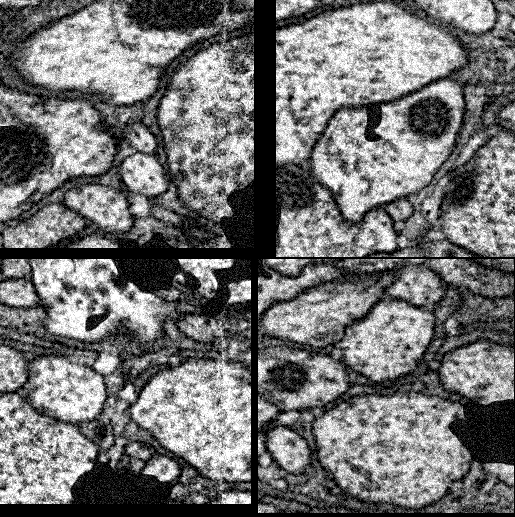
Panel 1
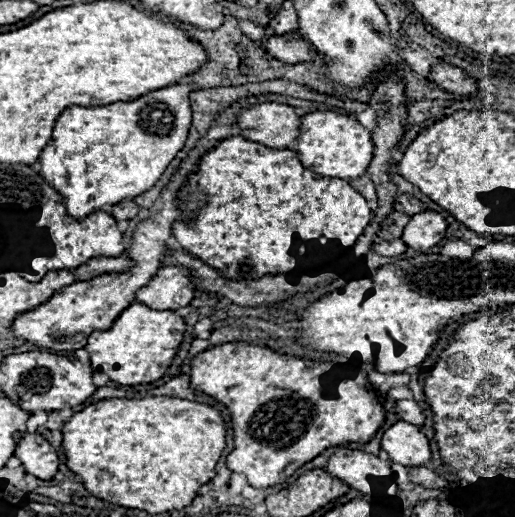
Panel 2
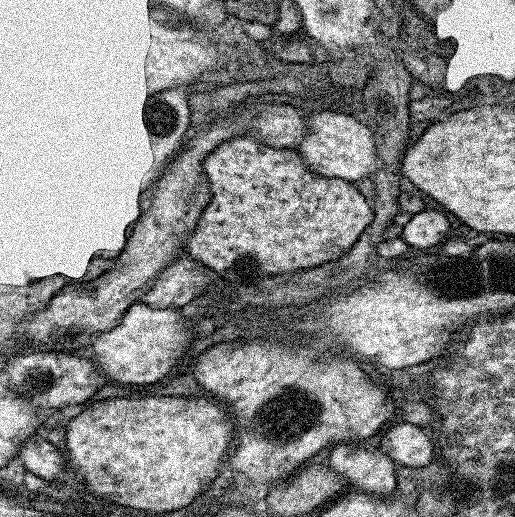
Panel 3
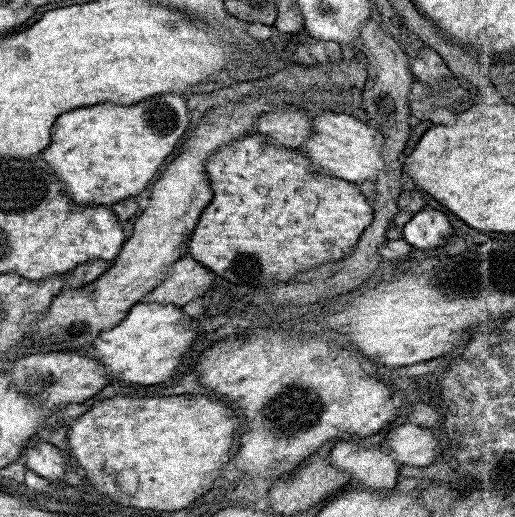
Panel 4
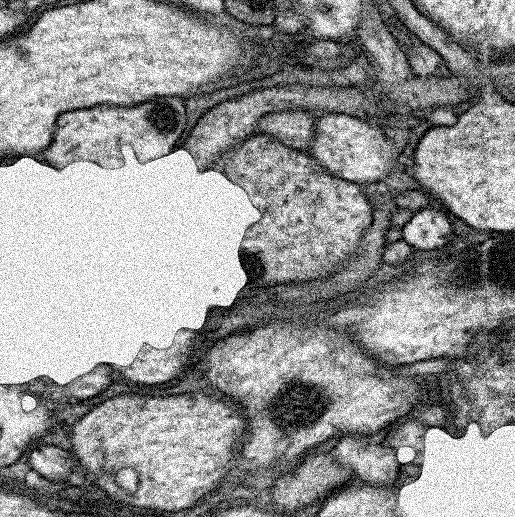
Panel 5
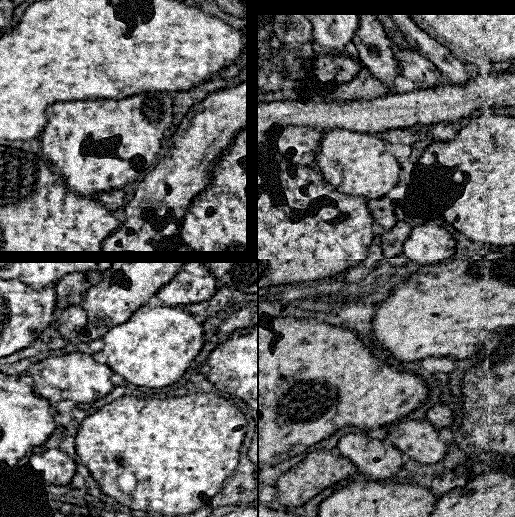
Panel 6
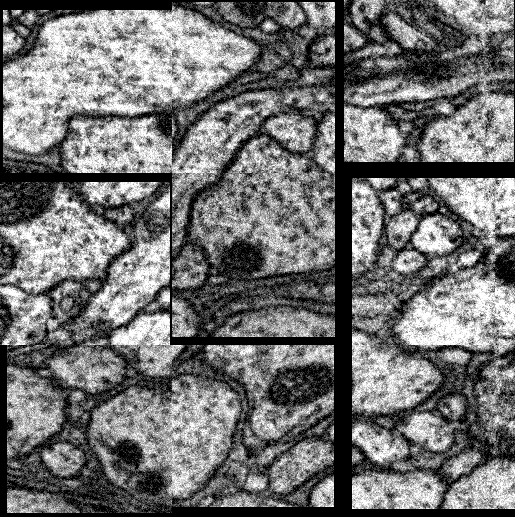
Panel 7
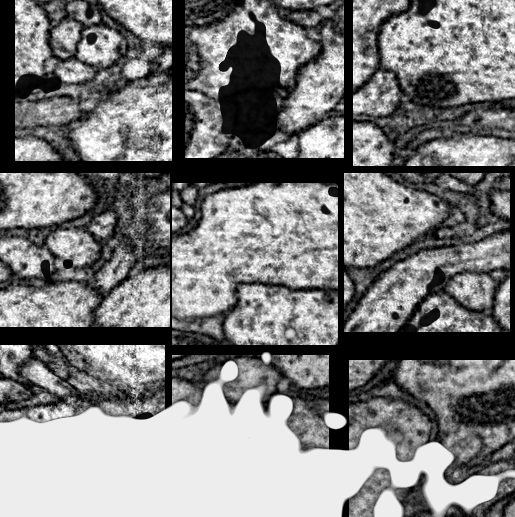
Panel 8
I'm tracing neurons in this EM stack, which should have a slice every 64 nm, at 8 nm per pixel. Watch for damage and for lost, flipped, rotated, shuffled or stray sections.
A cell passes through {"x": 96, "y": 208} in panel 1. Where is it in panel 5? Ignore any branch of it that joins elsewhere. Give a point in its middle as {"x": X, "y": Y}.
{"x": 379, "y": 465}

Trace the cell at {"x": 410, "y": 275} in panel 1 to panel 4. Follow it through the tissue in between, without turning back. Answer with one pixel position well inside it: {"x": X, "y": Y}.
{"x": 189, "y": 279}

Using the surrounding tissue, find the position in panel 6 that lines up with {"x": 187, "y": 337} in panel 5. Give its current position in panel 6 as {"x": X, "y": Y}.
{"x": 186, "y": 341}

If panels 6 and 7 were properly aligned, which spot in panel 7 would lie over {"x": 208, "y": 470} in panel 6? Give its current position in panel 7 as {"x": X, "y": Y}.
{"x": 199, "y": 455}

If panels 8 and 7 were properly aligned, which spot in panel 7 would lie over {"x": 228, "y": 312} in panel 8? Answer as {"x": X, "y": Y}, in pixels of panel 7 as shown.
{"x": 65, "y": 139}

